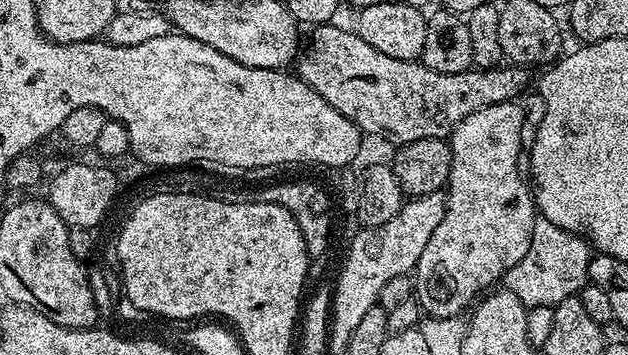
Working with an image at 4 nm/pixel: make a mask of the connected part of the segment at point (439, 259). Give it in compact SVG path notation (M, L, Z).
M512 101L479 108L479 112L471 112L463 119L447 139L453 159L449 165L445 215L439 228L435 228L435 236L427 240L427 248L423 248L415 271L415 295L422 311L430 318L458 317L465 305L468 307L474 299L500 283L506 272L527 256L527 248L531 248L539 211L530 183L528 186L524 176L517 171L517 161L523 158L521 133L525 130L525 114L517 105Z

